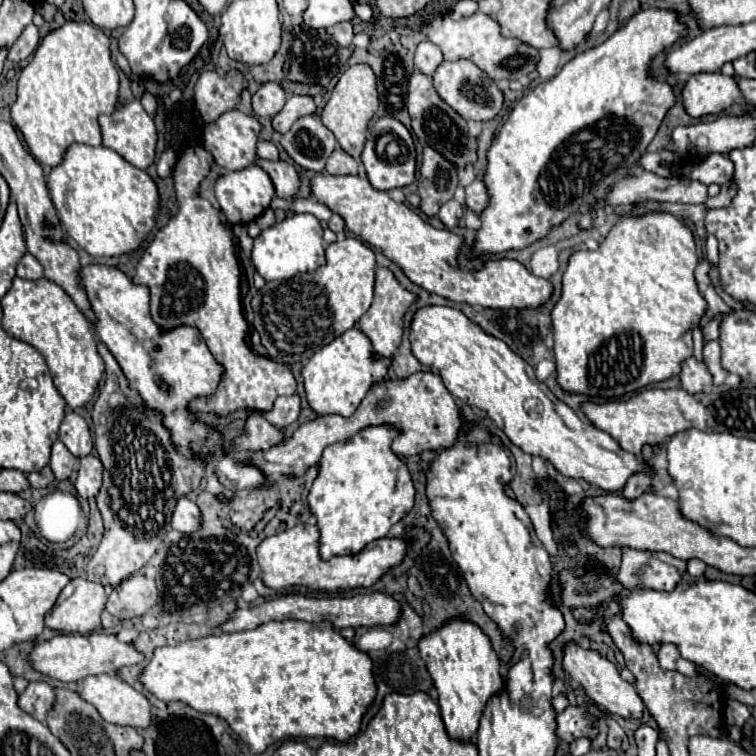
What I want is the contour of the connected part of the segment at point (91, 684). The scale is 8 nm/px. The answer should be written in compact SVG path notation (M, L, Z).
M88 675L78 687L78 695L92 703L102 719L116 725L148 727L152 723L148 699L112 675Z

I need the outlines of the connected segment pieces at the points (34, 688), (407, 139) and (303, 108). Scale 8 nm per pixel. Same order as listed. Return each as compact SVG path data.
M30 681L28 687L24 689L24 693L18 699L18 705L22 711L30 713L34 719L38 721L46 721L46 715L54 703L54 695L56 689L46 683L46 681Z
M380 117L368 133L366 147L362 151L362 165L370 185L378 191L390 191L396 187L406 187L414 181L416 173L416 149L414 139L408 129L394 117Z
M292 95L288 97L284 109L274 115L272 119L272 127L274 131L278 133L288 133L290 127L304 115L312 115L316 111L316 105L312 101L312 97L306 97L306 95Z

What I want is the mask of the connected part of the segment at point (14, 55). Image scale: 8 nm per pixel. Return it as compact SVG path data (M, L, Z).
M34 23L26 25L24 31L20 33L20 37L16 39L16 43L12 45L12 49L8 51L8 59L14 61L14 63L24 61L26 57L30 57L34 53L34 49L38 47L38 41L40 41L38 27Z

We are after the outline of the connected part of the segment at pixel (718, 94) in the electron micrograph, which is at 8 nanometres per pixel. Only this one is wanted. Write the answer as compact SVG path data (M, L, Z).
M722 73L692 75L682 89L682 107L690 117L718 115L740 97L734 77Z

